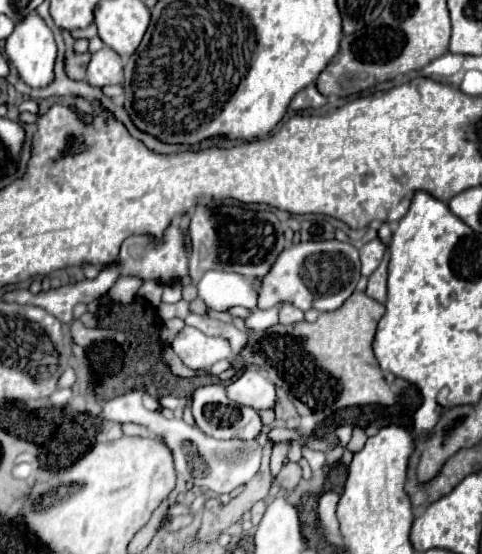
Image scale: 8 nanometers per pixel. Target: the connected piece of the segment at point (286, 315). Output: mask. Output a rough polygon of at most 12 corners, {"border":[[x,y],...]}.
{"border":[[285,303],[279,323],[293,325],[305,319],[303,311]]}

